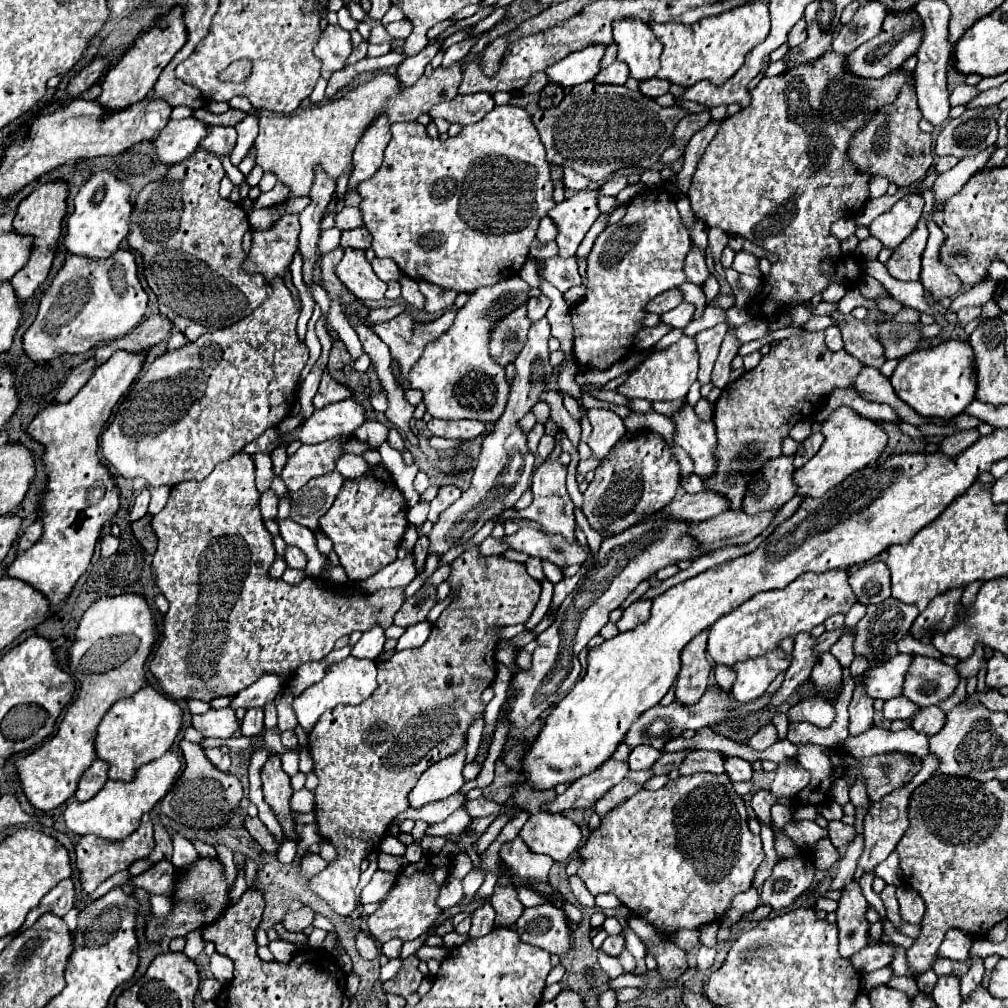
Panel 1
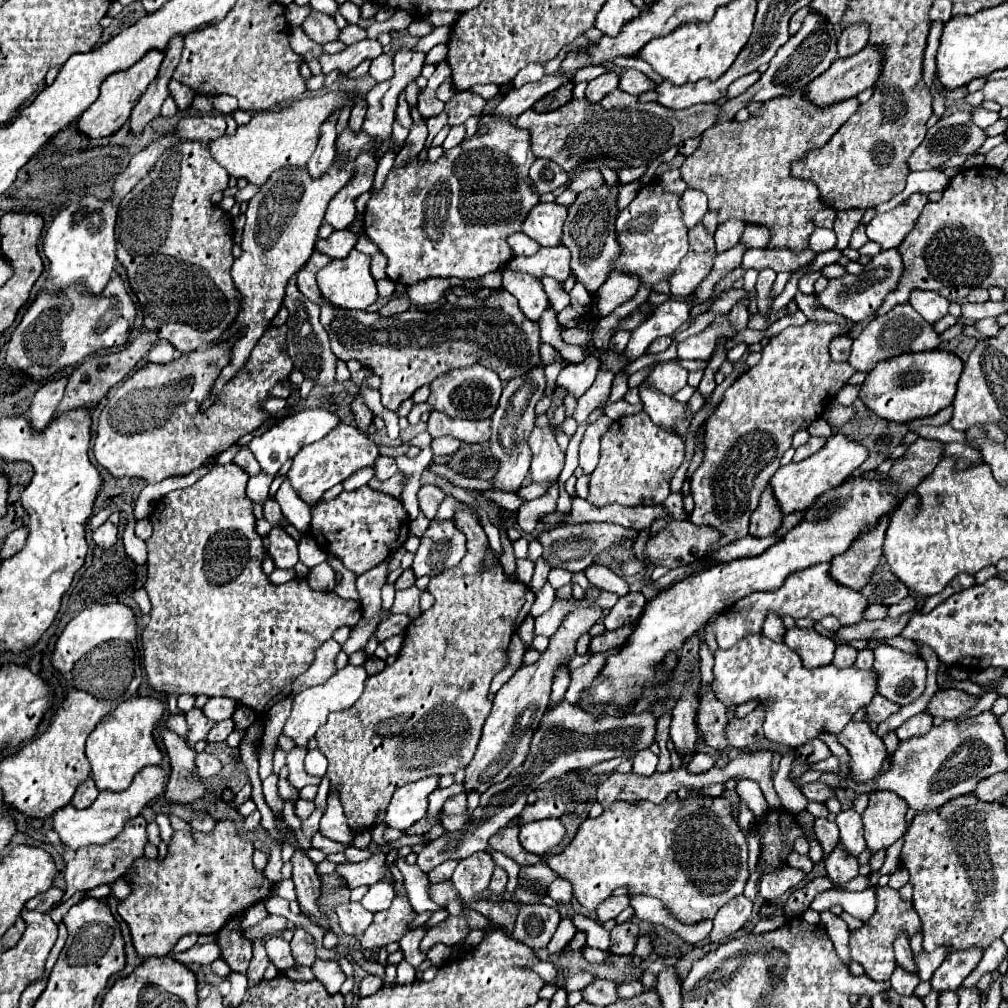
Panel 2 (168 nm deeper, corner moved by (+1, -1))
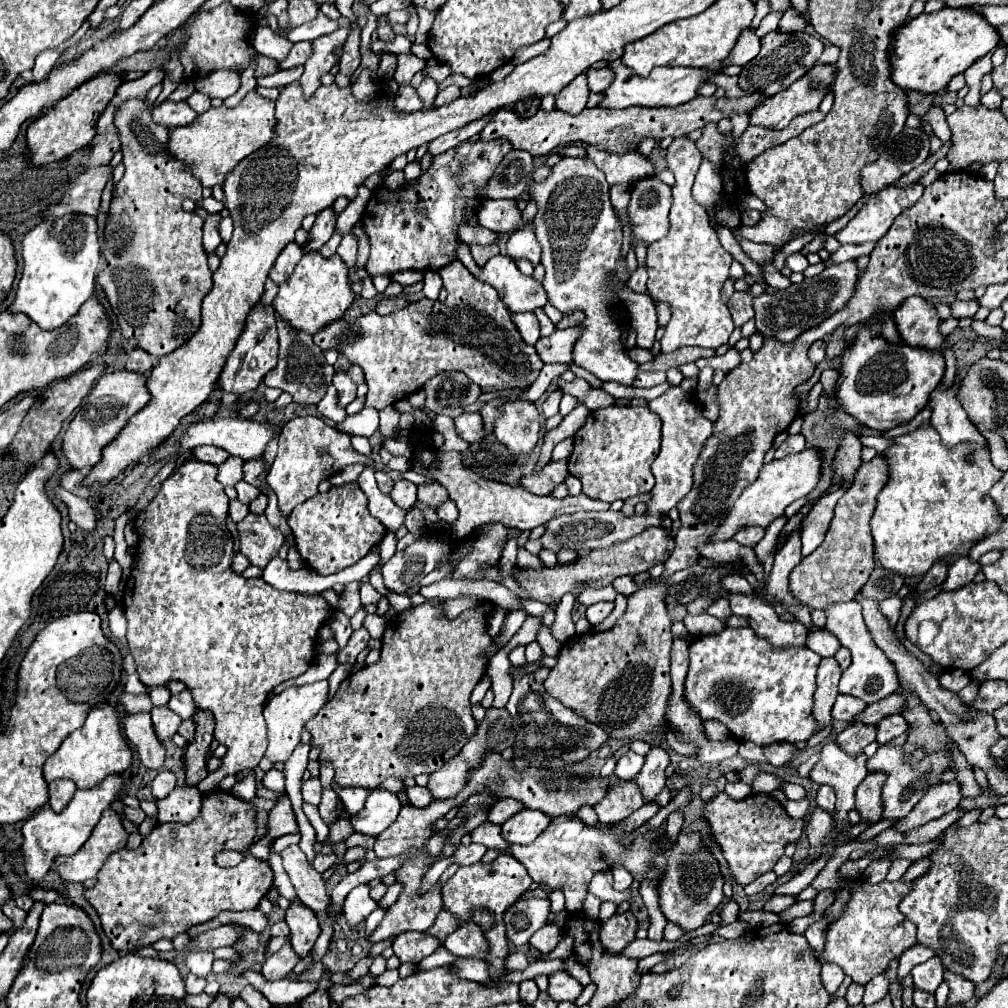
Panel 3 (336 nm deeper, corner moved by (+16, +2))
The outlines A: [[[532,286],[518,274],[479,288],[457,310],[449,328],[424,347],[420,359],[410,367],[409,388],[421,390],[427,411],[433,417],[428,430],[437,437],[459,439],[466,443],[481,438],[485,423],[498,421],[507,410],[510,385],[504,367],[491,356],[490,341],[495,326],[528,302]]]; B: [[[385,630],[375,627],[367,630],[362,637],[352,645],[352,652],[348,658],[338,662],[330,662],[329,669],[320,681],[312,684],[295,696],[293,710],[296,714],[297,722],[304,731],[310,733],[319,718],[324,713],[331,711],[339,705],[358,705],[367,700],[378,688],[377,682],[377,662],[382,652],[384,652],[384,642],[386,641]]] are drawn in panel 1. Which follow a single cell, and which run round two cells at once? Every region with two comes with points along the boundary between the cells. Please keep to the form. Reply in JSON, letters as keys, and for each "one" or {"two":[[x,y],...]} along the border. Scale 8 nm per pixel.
{"A":{"two":[[433,417],[439,419],[470,418],[478,419],[484,423]]},"B":{"two":[[350,655],[367,657],[375,661]]}}

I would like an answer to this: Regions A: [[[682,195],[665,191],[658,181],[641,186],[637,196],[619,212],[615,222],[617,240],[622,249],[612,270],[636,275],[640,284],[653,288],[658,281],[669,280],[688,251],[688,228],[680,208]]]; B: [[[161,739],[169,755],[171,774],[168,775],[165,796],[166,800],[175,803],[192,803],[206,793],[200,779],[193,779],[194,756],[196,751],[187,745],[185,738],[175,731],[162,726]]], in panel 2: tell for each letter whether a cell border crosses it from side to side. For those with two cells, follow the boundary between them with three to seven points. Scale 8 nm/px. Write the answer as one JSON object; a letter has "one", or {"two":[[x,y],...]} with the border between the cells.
{"A":"one","B":"one"}

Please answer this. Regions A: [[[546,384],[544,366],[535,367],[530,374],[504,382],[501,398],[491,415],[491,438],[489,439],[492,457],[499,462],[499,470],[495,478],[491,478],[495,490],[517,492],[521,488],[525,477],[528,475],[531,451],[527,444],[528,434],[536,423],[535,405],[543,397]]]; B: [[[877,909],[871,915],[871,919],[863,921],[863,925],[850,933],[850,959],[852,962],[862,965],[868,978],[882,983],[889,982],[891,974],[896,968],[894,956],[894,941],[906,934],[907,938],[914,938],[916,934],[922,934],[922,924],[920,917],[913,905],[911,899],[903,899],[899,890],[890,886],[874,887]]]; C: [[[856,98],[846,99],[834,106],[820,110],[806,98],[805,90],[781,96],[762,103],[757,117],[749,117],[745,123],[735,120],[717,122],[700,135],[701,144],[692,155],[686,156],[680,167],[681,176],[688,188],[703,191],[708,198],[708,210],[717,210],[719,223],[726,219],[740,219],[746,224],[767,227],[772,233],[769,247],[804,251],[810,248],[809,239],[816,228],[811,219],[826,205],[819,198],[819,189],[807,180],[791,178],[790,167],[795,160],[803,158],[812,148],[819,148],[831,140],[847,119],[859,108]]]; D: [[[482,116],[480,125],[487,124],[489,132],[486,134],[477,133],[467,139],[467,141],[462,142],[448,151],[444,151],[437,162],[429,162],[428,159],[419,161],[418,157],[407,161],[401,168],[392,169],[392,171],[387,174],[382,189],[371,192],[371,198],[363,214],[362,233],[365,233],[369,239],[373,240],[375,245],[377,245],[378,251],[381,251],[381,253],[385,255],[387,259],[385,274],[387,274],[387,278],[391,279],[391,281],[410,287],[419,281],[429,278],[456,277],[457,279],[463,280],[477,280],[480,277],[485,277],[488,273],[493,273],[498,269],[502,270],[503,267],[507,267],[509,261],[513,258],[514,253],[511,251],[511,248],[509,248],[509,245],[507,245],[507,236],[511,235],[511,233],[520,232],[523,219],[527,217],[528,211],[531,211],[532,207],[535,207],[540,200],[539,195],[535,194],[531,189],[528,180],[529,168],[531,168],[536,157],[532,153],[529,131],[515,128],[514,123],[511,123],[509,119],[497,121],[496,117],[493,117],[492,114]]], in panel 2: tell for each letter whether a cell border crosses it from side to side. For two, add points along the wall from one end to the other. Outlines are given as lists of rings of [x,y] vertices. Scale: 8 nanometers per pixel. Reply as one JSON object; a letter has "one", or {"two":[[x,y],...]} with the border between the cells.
{"A":"one","B":"one","C":"one","D":"one"}

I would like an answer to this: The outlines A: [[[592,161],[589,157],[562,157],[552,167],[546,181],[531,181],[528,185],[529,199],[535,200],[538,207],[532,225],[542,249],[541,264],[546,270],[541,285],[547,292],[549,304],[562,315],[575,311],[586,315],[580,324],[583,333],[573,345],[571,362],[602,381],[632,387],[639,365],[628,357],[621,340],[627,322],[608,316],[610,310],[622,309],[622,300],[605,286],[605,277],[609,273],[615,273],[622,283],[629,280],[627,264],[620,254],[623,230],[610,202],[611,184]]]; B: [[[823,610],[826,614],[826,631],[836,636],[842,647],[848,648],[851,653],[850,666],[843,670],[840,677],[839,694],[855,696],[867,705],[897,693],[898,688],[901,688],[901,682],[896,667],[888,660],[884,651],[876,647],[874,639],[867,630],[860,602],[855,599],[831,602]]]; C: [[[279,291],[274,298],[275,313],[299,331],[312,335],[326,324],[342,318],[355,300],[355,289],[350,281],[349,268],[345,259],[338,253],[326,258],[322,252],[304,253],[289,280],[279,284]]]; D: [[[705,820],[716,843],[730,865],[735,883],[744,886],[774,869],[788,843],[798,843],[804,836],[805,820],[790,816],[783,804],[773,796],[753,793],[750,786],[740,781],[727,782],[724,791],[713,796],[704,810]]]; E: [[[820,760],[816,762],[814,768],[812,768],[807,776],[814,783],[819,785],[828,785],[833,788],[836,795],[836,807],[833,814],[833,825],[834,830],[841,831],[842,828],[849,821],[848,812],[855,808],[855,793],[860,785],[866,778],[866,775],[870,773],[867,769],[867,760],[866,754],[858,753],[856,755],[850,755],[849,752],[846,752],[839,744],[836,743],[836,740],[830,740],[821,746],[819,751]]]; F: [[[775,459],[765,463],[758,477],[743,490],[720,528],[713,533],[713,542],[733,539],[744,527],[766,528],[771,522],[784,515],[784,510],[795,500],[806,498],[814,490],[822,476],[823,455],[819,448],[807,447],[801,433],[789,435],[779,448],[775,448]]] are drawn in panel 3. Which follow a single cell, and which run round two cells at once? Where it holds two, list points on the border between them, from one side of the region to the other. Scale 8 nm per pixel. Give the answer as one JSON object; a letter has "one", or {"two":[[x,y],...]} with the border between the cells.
{"A":"one","B":"one","C":"one","D":{"two":[[723,792],[735,800],[742,799],[753,793]]},"E":"one","F":{"two":[[807,447],[801,451],[789,453],[775,459]]}}

